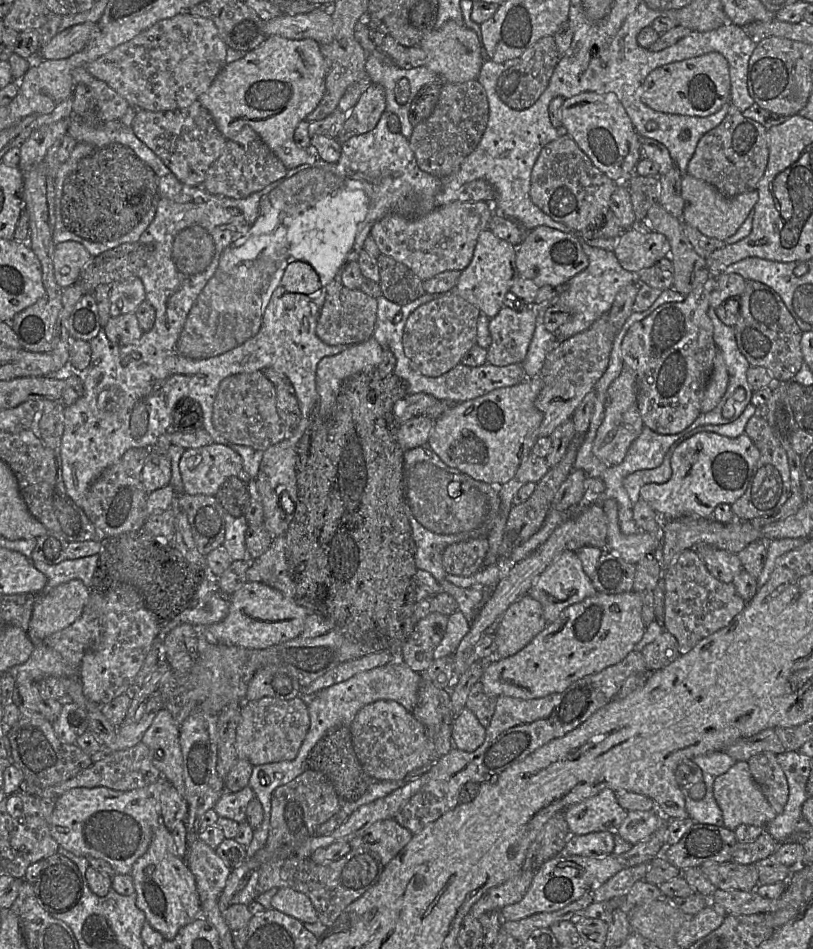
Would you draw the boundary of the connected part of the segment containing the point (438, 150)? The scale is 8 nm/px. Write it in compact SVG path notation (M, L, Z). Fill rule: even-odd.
M477 79L459 84L443 82L433 112L425 121L413 127L408 139L418 167L438 178L447 178L454 174L479 144L488 117L487 95Z

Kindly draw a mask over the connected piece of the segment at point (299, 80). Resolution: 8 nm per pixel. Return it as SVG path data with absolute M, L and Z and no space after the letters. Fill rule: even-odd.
M273 35L242 58L226 63L198 101L209 111L226 139L248 125L289 170L318 158L313 151L296 145L294 132L322 99L325 78L326 62L317 41Z

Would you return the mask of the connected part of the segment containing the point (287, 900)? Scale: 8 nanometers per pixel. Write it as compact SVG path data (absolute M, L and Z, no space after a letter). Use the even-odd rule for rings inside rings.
M281 888L277 891L271 900L271 909L291 916L303 924L313 924L319 920L310 899L290 888Z

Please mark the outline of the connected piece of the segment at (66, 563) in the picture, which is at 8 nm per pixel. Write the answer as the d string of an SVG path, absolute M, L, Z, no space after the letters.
M99 554L75 560L66 559L57 565L33 562L34 566L47 577L46 586L35 596L45 596L56 586L75 579L81 580L89 588L98 561Z

